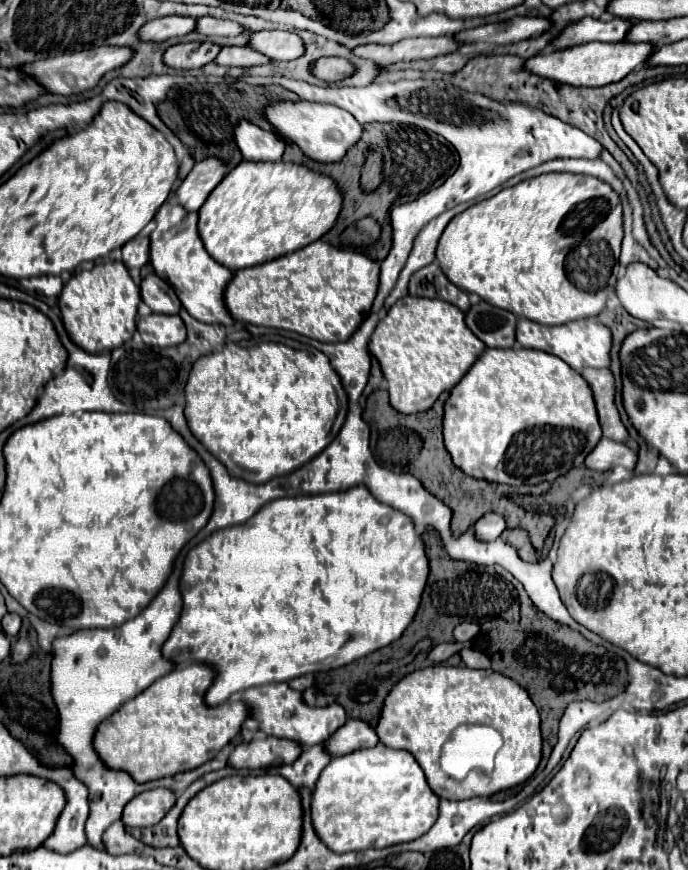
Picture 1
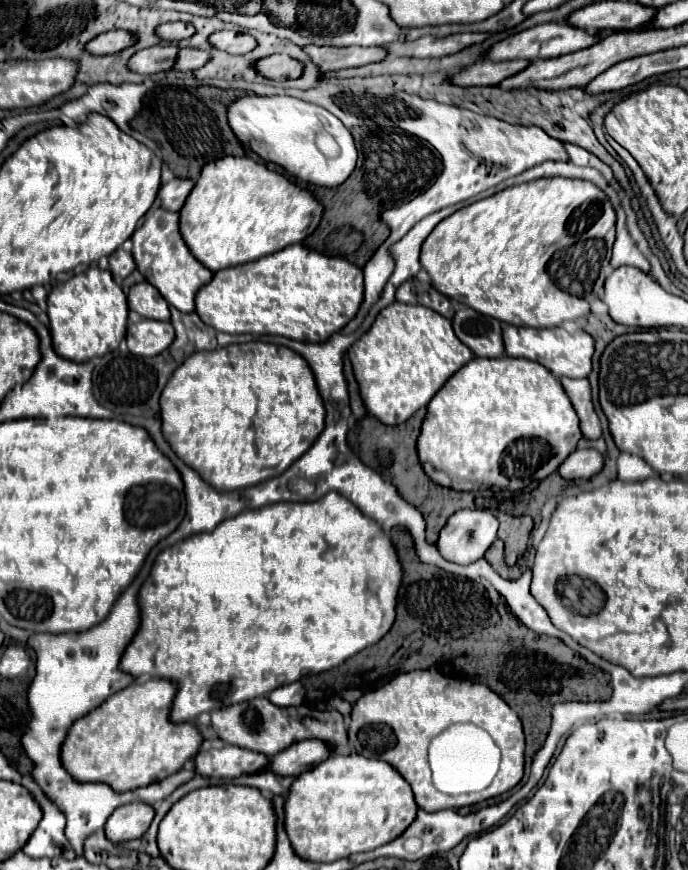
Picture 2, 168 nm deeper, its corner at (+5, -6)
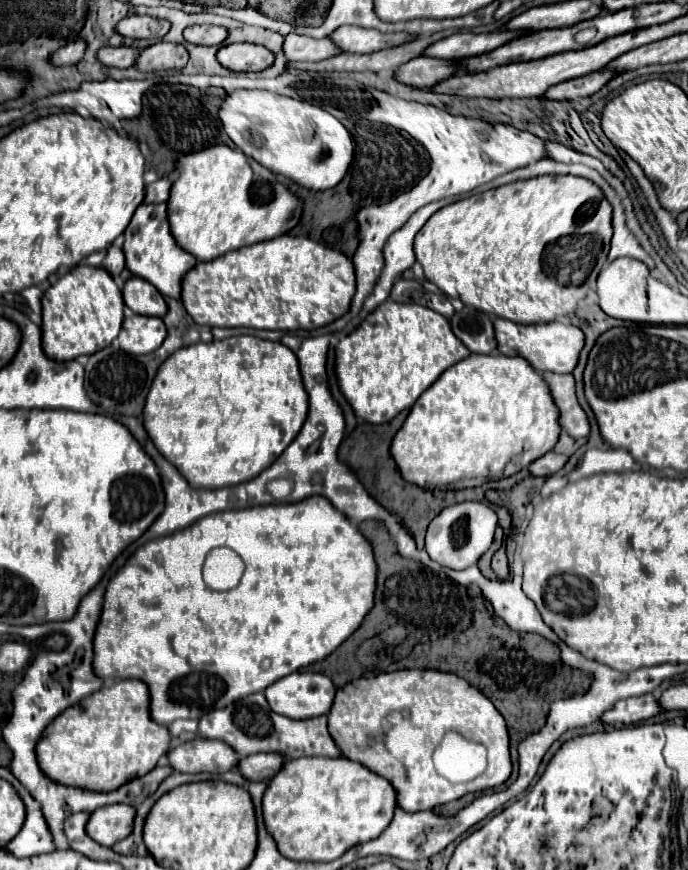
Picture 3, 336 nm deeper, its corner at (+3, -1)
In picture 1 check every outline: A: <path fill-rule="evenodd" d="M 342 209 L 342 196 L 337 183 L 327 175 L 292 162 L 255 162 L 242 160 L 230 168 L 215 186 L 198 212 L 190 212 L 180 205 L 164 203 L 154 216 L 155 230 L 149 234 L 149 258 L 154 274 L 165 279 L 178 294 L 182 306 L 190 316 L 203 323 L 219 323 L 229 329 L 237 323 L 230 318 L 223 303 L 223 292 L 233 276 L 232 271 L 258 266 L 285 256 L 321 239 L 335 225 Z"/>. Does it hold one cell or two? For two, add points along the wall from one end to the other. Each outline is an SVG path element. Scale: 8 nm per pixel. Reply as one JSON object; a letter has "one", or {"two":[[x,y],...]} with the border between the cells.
{"A":{"two":[[198,212],[196,230],[204,249],[217,262],[231,271]]}}

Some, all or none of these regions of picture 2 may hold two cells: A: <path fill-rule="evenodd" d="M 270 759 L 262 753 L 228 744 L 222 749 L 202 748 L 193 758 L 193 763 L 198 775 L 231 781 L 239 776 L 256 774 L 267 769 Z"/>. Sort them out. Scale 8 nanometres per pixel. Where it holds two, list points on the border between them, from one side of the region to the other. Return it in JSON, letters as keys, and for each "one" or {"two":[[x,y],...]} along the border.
{"A":"one"}

